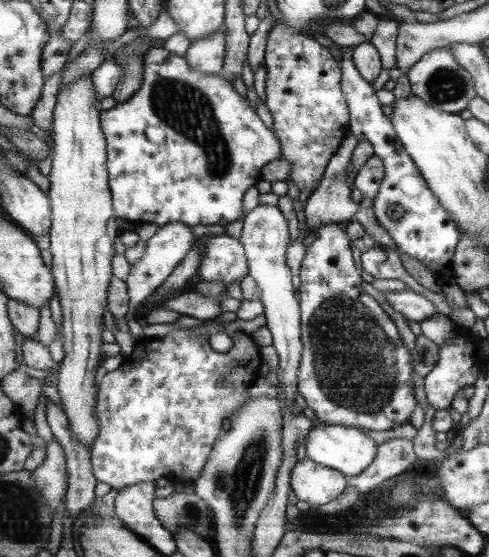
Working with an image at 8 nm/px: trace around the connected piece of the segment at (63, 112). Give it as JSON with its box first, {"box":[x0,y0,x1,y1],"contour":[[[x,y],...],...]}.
{"box":[49,74,122,453],"contour":[[[84,74],[77,82],[72,82],[67,88],[61,90],[57,97],[53,124],[52,137],[56,145],[53,169],[49,174],[51,180],[49,193],[52,197],[54,225],[49,250],[53,258],[52,269],[56,274],[58,296],[63,305],[63,336],[65,336],[65,351],[67,351],[67,358],[62,363],[61,374],[56,384],[60,391],[62,408],[69,414],[74,435],[92,453],[102,429],[97,407],[100,406],[100,384],[105,374],[102,362],[107,358],[103,355],[103,346],[105,346],[103,330],[107,324],[105,312],[110,308],[111,285],[116,277],[113,270],[113,262],[117,254],[115,244],[122,236],[110,182],[108,136],[105,135],[94,74]]]}

